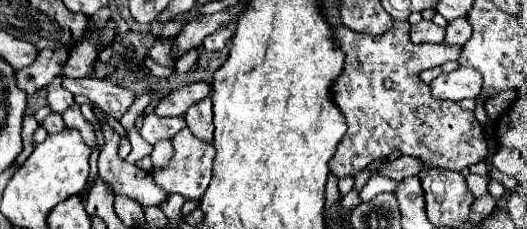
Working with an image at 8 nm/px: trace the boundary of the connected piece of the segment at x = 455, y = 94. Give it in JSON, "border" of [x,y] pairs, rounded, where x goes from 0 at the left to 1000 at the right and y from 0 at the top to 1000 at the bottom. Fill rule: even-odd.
{"border":[[[865,297],[861,314],[835,323],[820,367],[816,393],[827,428],[873,445],[880,428],[903,428],[915,393],[915,332],[899,297]]]}

